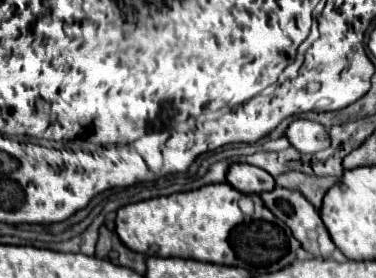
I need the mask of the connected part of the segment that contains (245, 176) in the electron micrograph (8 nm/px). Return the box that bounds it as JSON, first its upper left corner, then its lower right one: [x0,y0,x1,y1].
[228,163,276,193]

